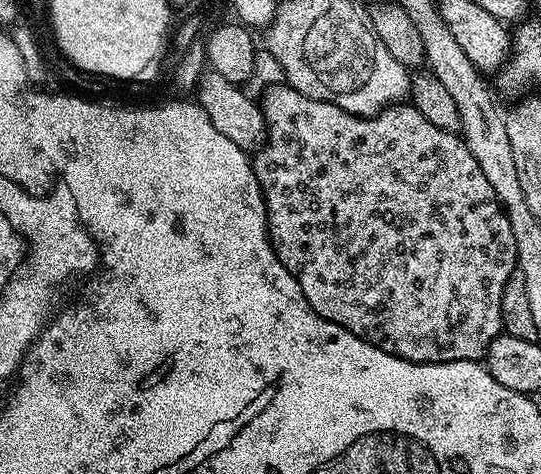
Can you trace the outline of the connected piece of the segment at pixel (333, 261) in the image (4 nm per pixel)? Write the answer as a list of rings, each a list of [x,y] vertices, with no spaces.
[[[288,83],[268,86],[264,90],[263,96],[265,98],[260,98],[259,104],[261,106],[261,114],[265,117],[267,140],[256,150],[256,153],[258,152],[257,157],[255,153],[255,156],[252,158],[253,170],[259,179],[261,190],[265,193],[265,212],[269,215],[269,240],[273,243],[273,250],[277,252],[277,258],[283,263],[283,267],[287,267],[287,271],[291,271],[291,275],[299,283],[299,287],[303,291],[309,306],[323,319],[327,319],[331,323],[351,331],[351,335],[355,335],[359,339],[379,347],[399,359],[407,359],[414,363],[427,363],[428,365],[447,363],[448,361],[481,361],[485,354],[489,352],[493,340],[496,337],[502,336],[503,333],[503,326],[501,324],[503,291],[507,287],[511,275],[518,272],[517,251],[515,249],[515,231],[511,227],[509,216],[505,214],[505,208],[502,207],[500,199],[495,195],[495,191],[491,191],[491,183],[487,183],[487,178],[483,175],[483,167],[479,167],[479,163],[475,163],[475,155],[471,155],[471,151],[465,145],[464,140],[458,134],[443,131],[439,127],[435,127],[435,123],[423,119],[423,115],[419,115],[419,111],[411,103],[390,105],[389,108],[375,114],[374,117],[360,117],[354,113],[343,111],[343,107],[335,107],[335,103],[311,99],[307,95],[295,91]]]

